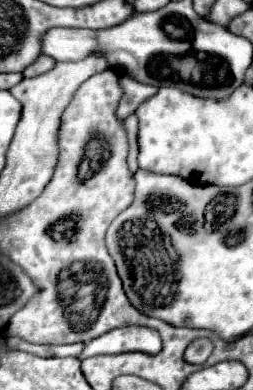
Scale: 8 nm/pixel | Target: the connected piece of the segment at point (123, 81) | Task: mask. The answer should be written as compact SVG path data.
M123 75L119 79L119 85L123 89L123 95L119 99L119 105L117 105L117 115L121 121L125 121L131 113L135 113L135 109L147 99L147 97L153 97L159 89L157 87L151 87L151 85L143 85L127 75Z

